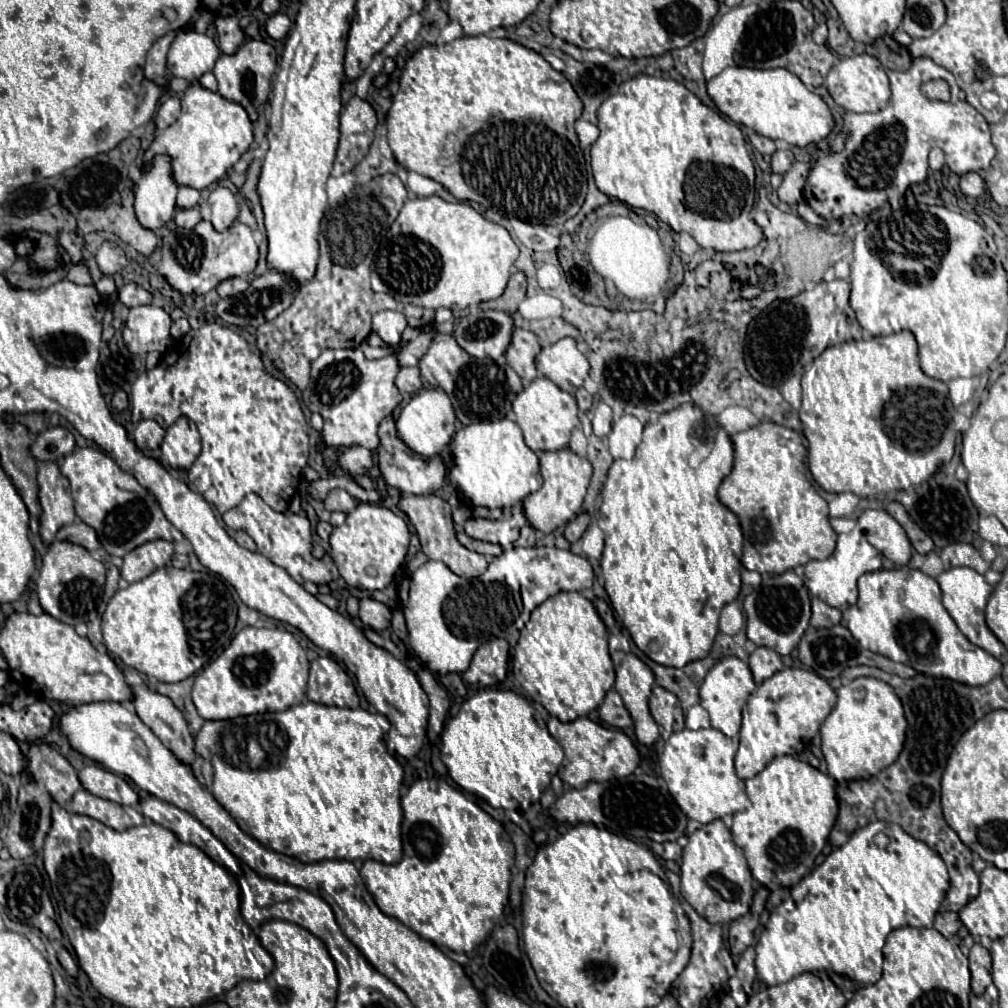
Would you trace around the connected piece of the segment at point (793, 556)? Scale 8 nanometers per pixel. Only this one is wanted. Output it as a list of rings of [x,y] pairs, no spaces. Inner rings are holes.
[[[763,422],[751,430],[735,434],[731,440],[735,446],[735,462],[733,472],[719,486],[719,500],[733,514],[737,514],[741,522],[745,536],[741,556],[743,566],[759,574],[783,574],[785,570],[805,566],[809,560],[825,560],[827,556],[831,556],[831,552],[835,550],[837,534],[829,524],[827,502],[817,494],[817,490],[805,476],[807,448],[803,446],[801,436],[795,430],[789,430],[775,422]]]

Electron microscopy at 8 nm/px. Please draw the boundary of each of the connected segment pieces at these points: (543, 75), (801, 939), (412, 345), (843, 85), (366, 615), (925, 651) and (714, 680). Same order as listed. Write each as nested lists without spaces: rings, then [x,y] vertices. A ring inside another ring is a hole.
[[[463,36],[449,44],[427,44],[415,50],[415,54],[405,62],[405,68],[399,78],[399,90],[393,96],[393,104],[389,108],[385,124],[387,124],[389,146],[399,164],[405,162],[407,170],[439,182],[457,200],[477,202],[481,208],[485,208],[483,216],[487,220],[501,224],[511,232],[513,216],[529,224],[547,224],[547,226],[561,228],[569,218],[573,218],[581,210],[585,194],[587,194],[587,170],[585,170],[585,158],[583,158],[583,152],[579,148],[579,140],[573,128],[575,120],[581,116],[581,110],[583,110],[583,104],[579,96],[575,94],[575,90],[571,88],[569,80],[561,72],[553,70],[541,54],[527,50],[521,44],[507,38],[497,40],[497,38],[487,38],[487,36]]]
[[[873,822],[865,828],[859,828],[847,844],[833,850],[821,866],[817,866],[809,876],[805,876],[791,888],[791,897],[771,912],[779,917],[775,917],[775,920],[771,918],[765,924],[765,930],[755,944],[757,978],[761,984],[771,986],[787,982],[804,972],[832,970],[837,974],[849,976],[851,980],[862,985],[875,984],[881,976],[881,948],[889,930],[895,930],[899,926],[933,928],[935,914],[945,898],[947,888],[949,874],[941,856],[925,842],[909,836],[899,824]],[[877,832],[885,832],[889,836],[889,846],[883,850],[873,844],[873,836]]]
[[[433,324],[433,328],[429,332],[421,332],[415,340],[411,340],[407,346],[403,346],[397,352],[397,360],[401,366],[417,366],[419,360],[423,358],[423,354],[427,352],[427,348],[431,346],[431,340],[437,332],[437,324]]]
[[[869,54],[853,56],[853,58],[841,58],[827,74],[825,86],[833,100],[845,108],[847,112],[877,112],[883,110],[889,102],[891,90],[889,90],[889,78],[885,74],[885,68],[881,62]]]
[[[363,598],[359,602],[359,618],[361,618],[361,622],[365,626],[371,626],[373,630],[379,632],[379,630],[389,628],[391,610],[385,604],[381,604],[381,602],[373,600],[373,598]]]
[[[895,568],[863,574],[859,578],[859,600],[843,612],[841,624],[849,628],[863,648],[935,678],[949,678],[967,686],[983,686],[1001,674],[1003,668],[995,656],[971,644],[961,634],[941,604],[939,584],[921,570]],[[919,622],[927,626],[915,628]]]
[[[729,656],[729,658],[723,658],[719,660],[705,676],[705,682],[701,686],[701,706],[709,712],[711,716],[711,726],[721,730],[725,736],[733,738],[739,734],[739,728],[741,728],[741,710],[749,698],[749,694],[755,690],[755,682],[751,680],[751,670],[749,666],[735,658],[735,656]]]

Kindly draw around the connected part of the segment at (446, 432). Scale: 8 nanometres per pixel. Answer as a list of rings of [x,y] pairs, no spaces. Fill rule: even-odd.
[[[427,388],[417,392],[411,402],[401,410],[397,420],[397,430],[401,440],[421,456],[441,454],[445,446],[449,446],[451,436],[455,434],[455,410],[449,396],[439,388]]]

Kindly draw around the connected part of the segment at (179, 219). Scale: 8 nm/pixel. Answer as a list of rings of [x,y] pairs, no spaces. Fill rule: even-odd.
[[[189,208],[189,210],[177,210],[175,214],[175,224],[181,228],[193,228],[201,220],[199,208]]]

